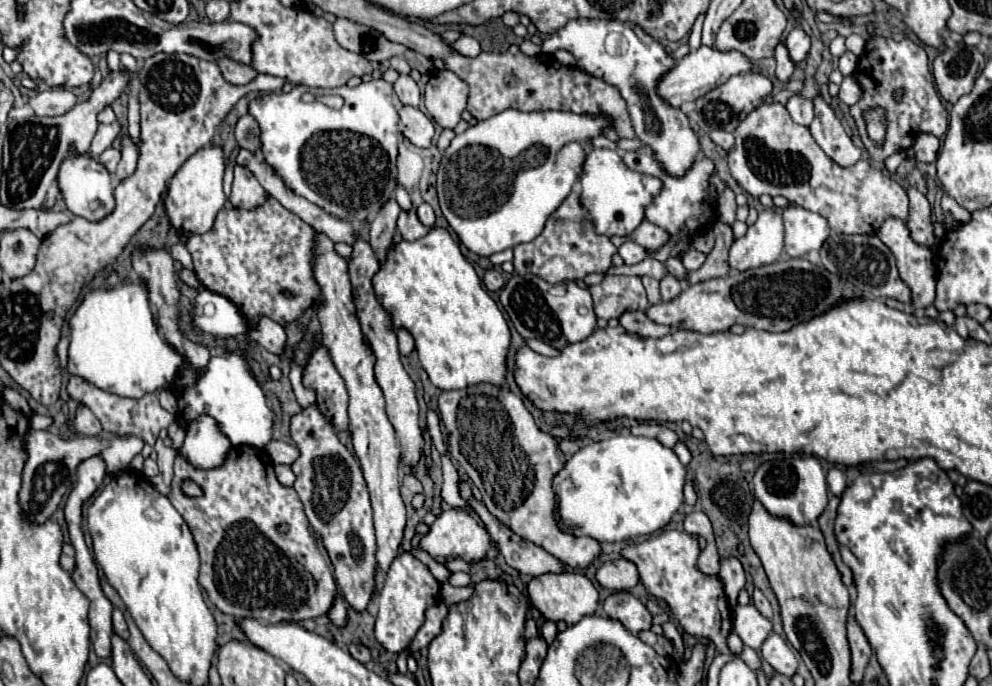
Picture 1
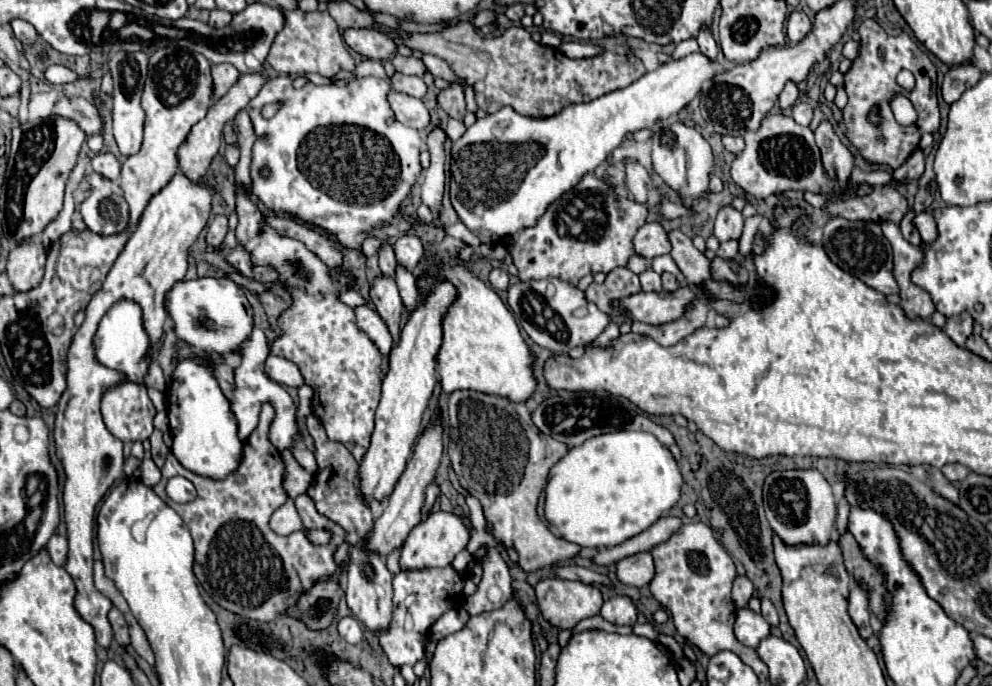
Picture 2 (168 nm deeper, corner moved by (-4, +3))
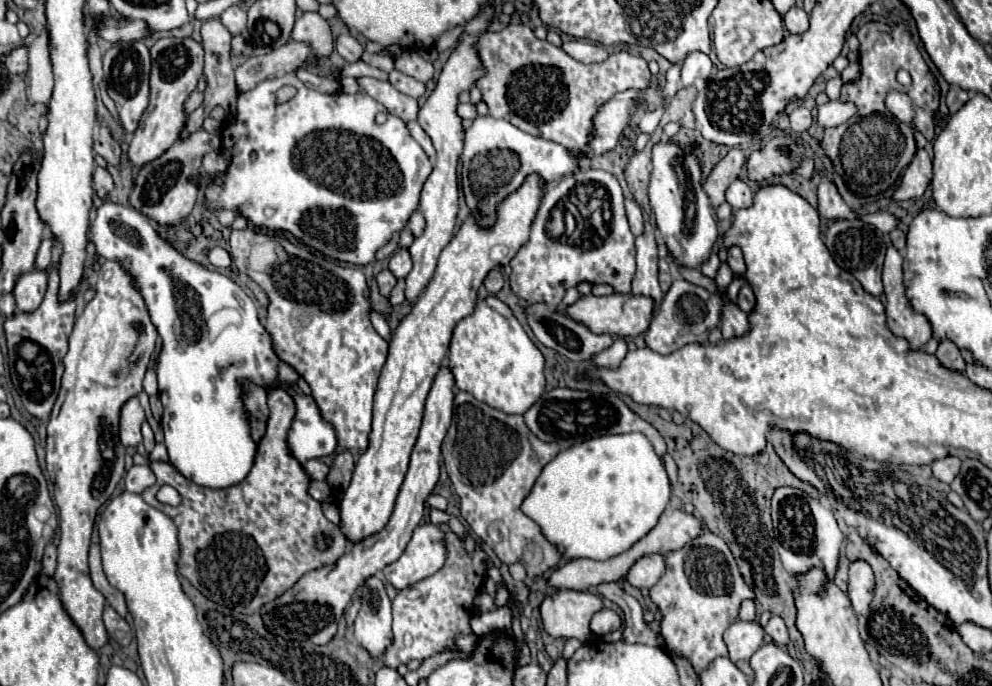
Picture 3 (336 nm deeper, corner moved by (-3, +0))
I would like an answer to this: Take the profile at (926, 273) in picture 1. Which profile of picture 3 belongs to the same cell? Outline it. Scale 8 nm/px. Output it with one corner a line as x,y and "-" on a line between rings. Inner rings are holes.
891,245
885,255
883,265
883,287
885,287
885,315
887,327
895,337
903,337
909,343
911,351
921,351
925,343
931,339
931,325
919,313
909,309
909,301
905,301
905,287
903,287
903,269
901,269
901,255

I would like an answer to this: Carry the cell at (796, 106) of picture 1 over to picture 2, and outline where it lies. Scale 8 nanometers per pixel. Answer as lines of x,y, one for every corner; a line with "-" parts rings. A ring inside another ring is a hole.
800,100
800,102
796,102
792,106
792,116
800,126
810,126
810,122
812,122
812,106
808,102

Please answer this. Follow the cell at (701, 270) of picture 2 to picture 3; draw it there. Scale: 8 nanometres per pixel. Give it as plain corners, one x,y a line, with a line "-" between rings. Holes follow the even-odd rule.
725,297
725,305
723,305
723,319
721,319
721,333
723,333
723,339
733,339
733,337
739,337
739,335
745,335
749,333
749,319
747,315
733,303
727,301

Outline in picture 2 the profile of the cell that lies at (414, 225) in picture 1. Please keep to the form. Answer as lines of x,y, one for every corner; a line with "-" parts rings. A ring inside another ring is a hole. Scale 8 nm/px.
408,232
394,242
394,252
396,252
396,260
402,266
406,266
408,270
414,270
424,256
424,246
414,232

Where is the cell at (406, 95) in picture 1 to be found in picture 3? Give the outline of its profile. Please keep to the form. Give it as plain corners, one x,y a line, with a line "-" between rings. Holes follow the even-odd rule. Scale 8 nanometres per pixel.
397,69
389,73
389,83
391,83
397,91
401,91
401,93
405,93
405,95
411,95
411,97
415,97
415,99
425,93
425,85
423,85
421,81
413,79
413,77
397,71

